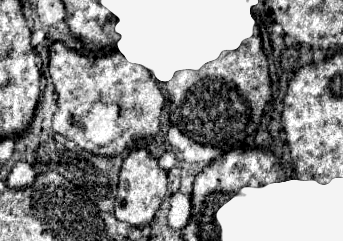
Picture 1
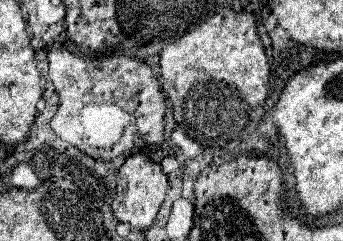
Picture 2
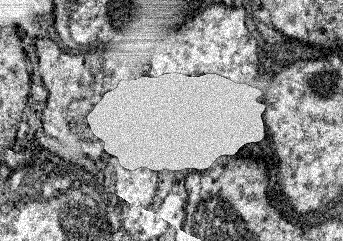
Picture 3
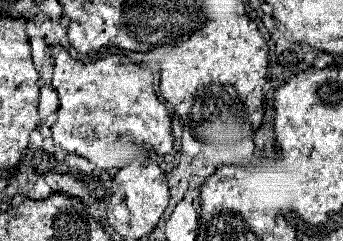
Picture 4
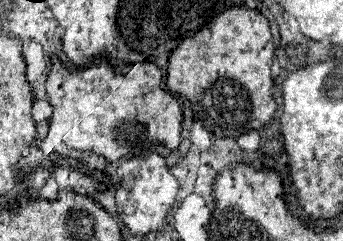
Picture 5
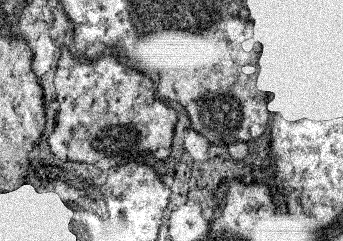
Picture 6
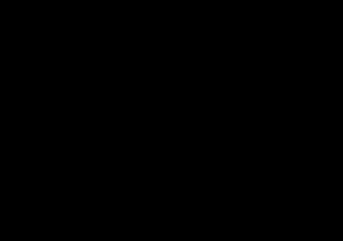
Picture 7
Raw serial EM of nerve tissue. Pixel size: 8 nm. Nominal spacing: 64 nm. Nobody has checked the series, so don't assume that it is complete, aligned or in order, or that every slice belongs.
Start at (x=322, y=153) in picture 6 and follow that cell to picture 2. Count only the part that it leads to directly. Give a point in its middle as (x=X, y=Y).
(x=337, y=133)

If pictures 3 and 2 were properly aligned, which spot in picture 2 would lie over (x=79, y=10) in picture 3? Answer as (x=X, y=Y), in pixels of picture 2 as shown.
(x=90, y=16)

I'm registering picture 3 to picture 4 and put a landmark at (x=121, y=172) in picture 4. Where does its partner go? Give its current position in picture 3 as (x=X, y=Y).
(x=110, y=166)

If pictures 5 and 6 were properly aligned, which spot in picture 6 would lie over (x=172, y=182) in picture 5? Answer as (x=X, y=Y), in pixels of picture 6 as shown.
(x=164, y=190)

